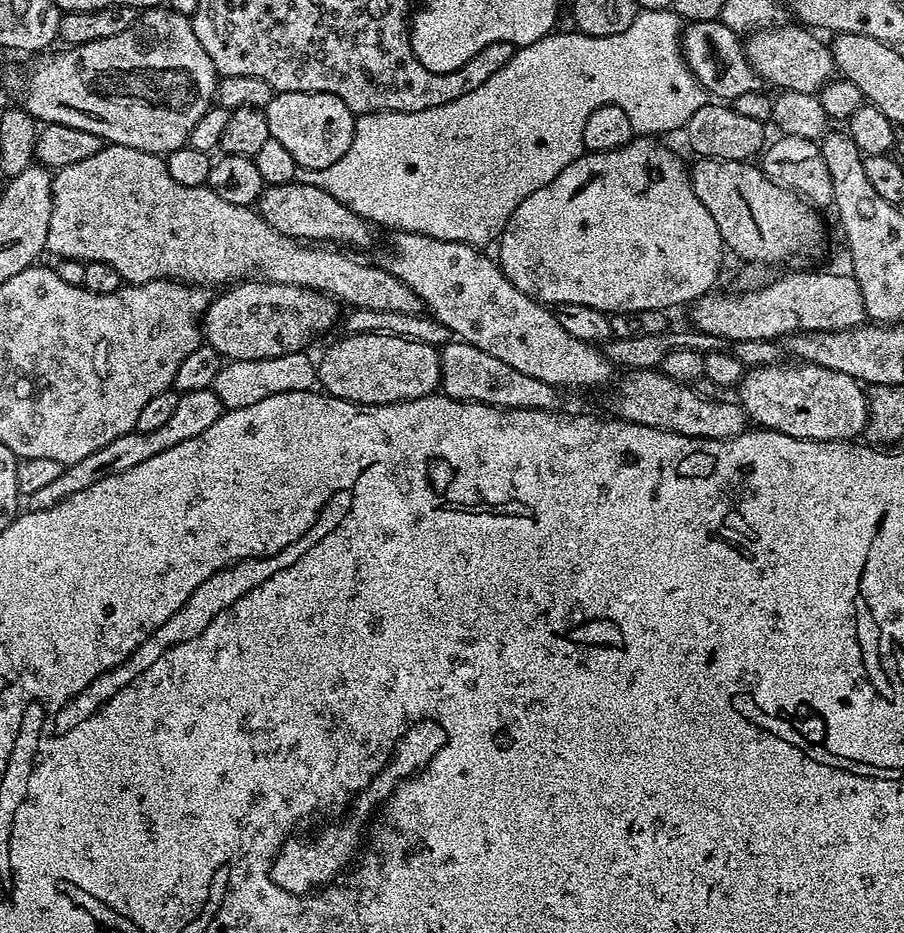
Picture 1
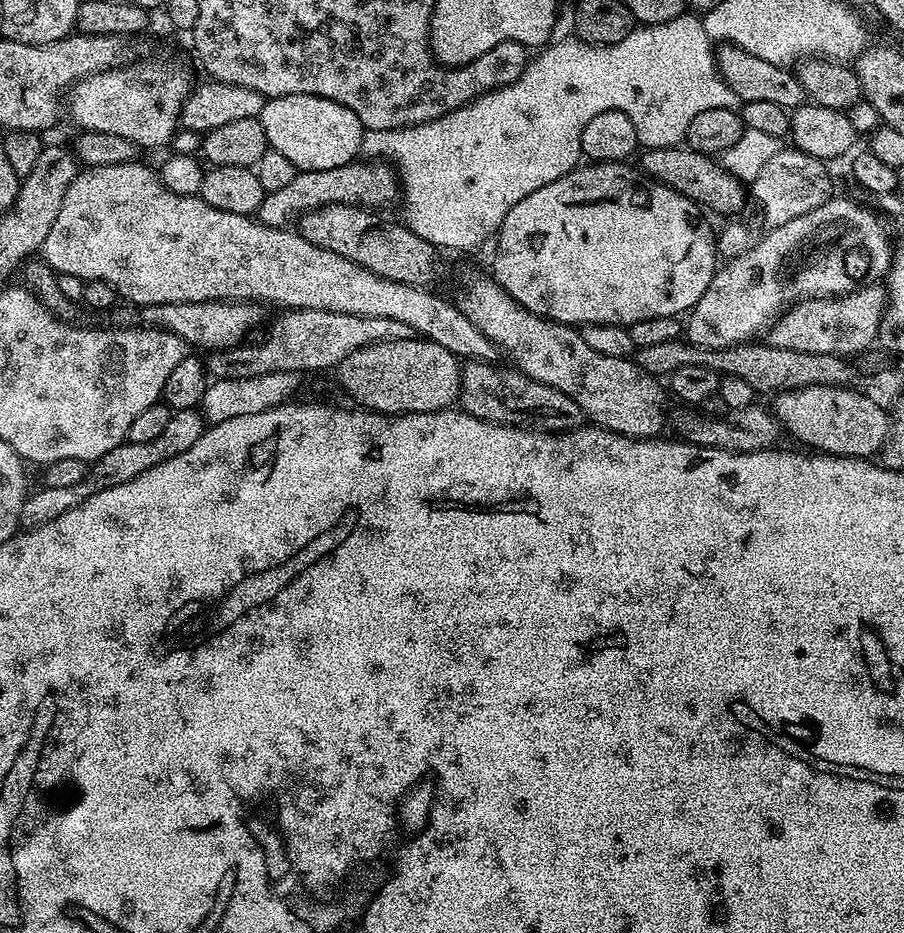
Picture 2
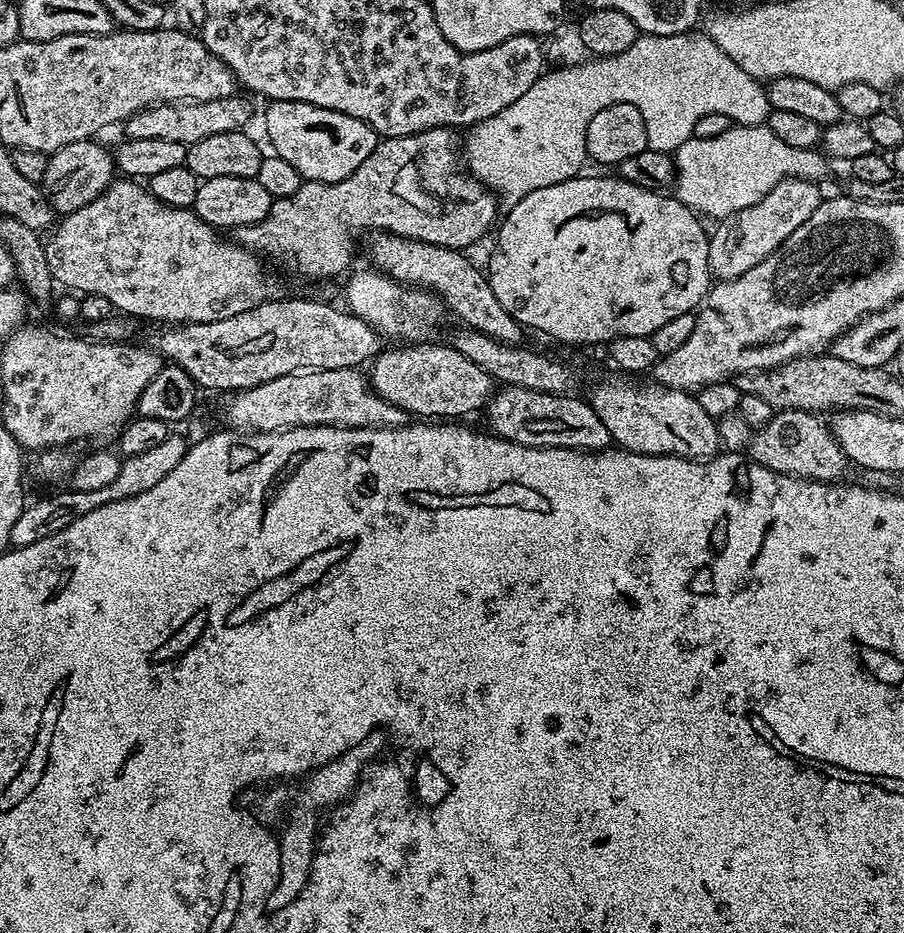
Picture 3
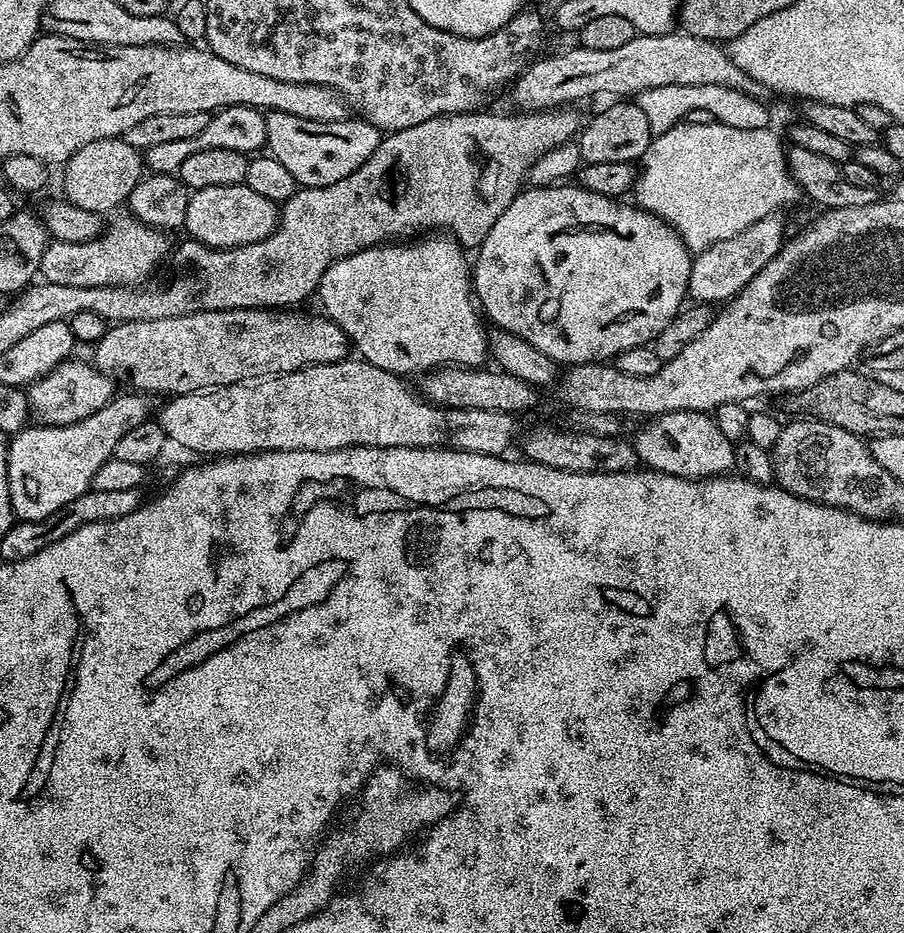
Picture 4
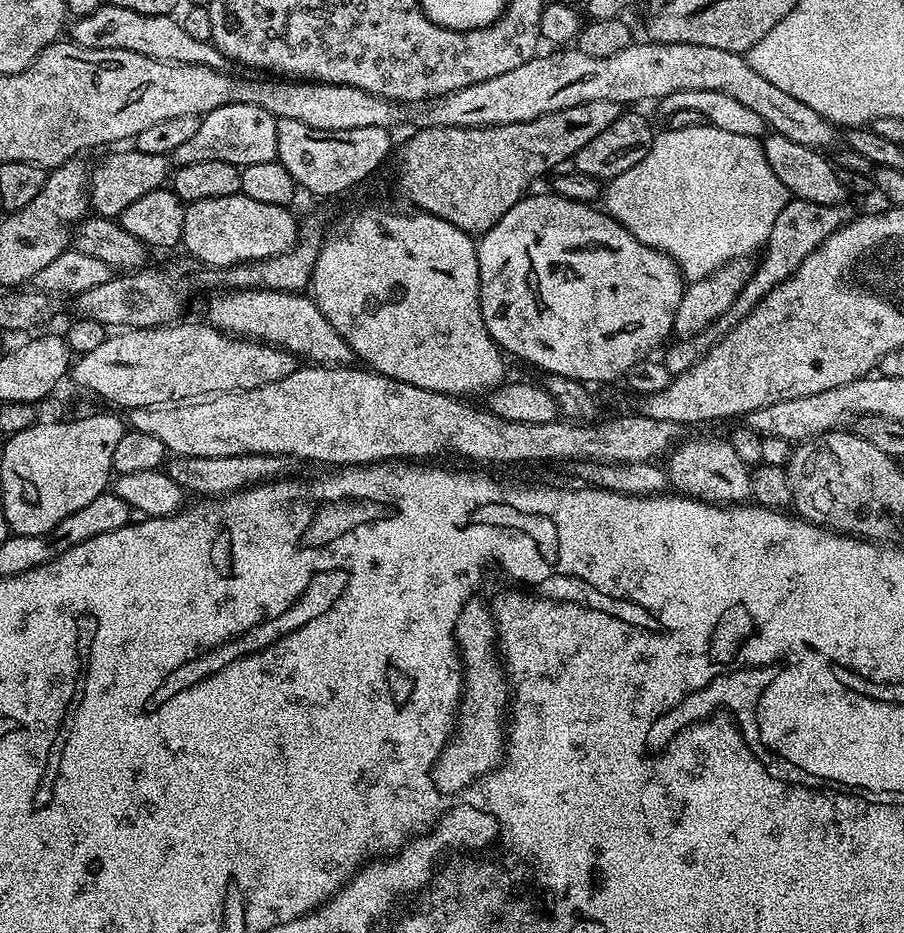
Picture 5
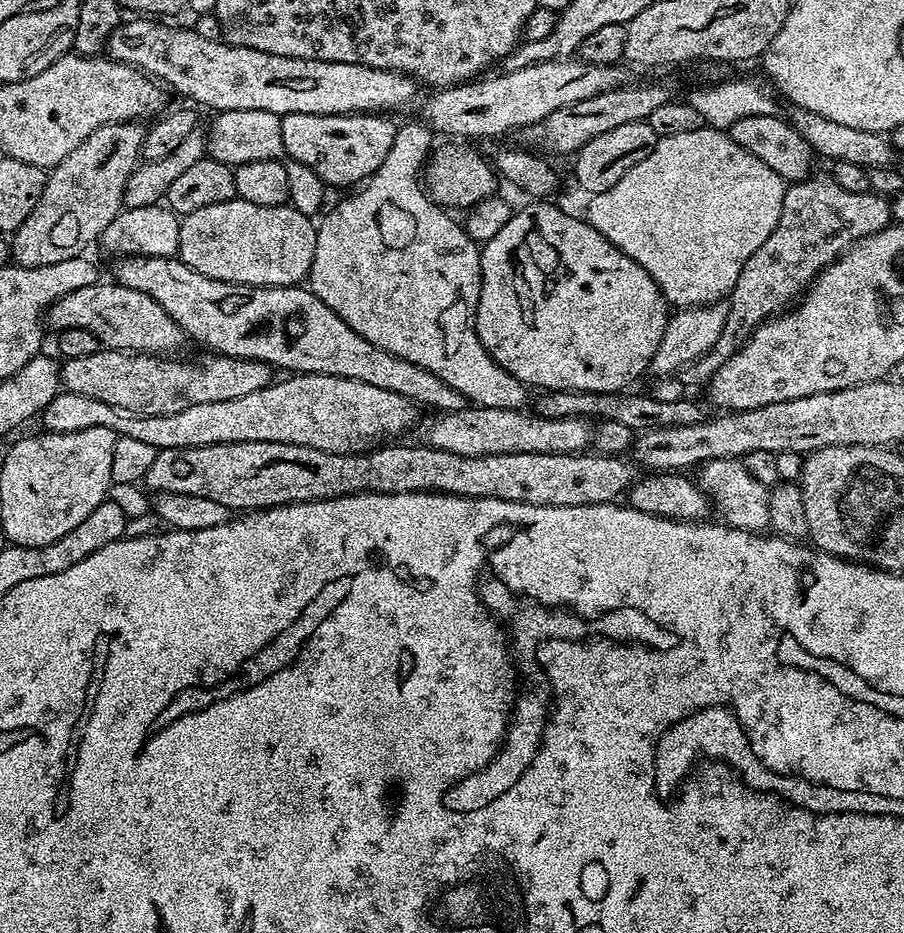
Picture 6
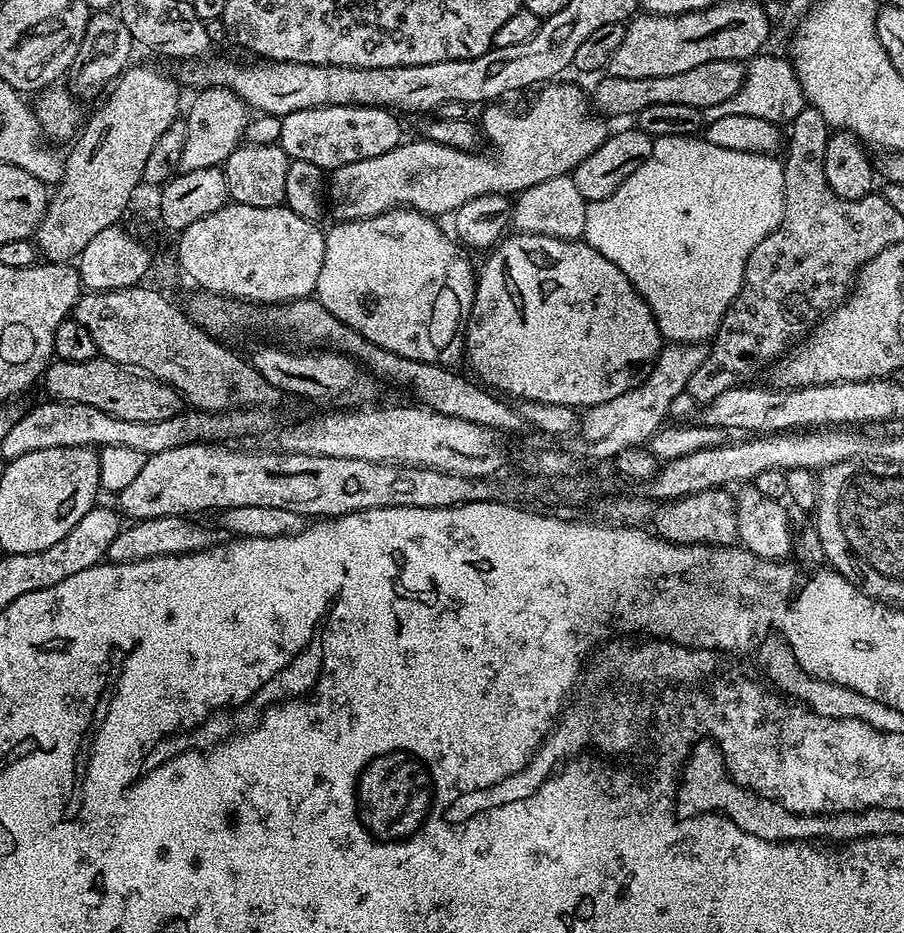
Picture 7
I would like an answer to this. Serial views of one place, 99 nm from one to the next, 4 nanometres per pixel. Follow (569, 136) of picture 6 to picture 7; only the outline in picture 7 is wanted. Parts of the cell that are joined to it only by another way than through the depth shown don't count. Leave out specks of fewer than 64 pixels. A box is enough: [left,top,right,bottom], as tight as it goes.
[590,60,746,117]

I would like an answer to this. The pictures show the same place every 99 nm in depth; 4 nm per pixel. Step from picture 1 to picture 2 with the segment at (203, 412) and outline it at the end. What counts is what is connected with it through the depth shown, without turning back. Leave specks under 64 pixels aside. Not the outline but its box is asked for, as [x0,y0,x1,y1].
[20,409,206,530]

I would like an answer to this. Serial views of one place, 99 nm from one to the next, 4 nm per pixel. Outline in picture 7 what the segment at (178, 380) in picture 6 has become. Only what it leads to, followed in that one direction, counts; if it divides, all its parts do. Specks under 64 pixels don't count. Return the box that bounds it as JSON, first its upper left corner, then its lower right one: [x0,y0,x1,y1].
[42,358,182,422]

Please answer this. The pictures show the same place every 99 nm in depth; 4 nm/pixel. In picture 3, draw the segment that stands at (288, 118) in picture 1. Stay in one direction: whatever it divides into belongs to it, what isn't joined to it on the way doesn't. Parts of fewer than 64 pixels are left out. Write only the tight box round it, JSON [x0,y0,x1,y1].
[264,100,378,182]

